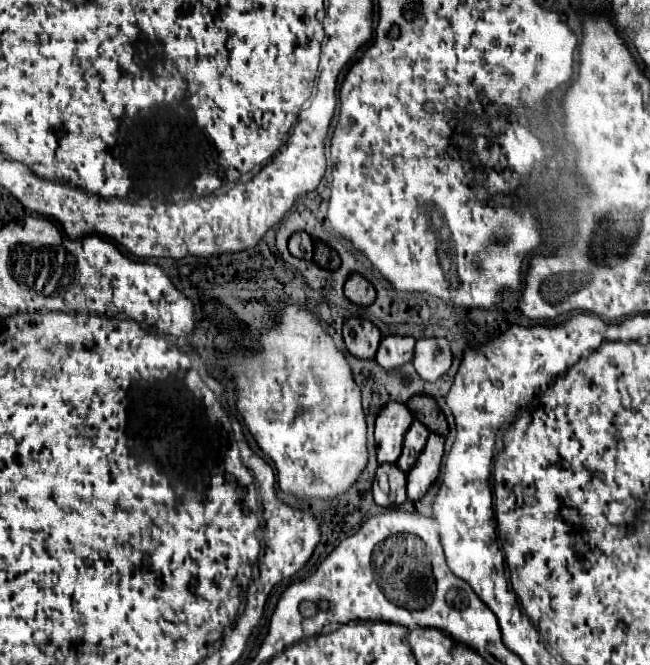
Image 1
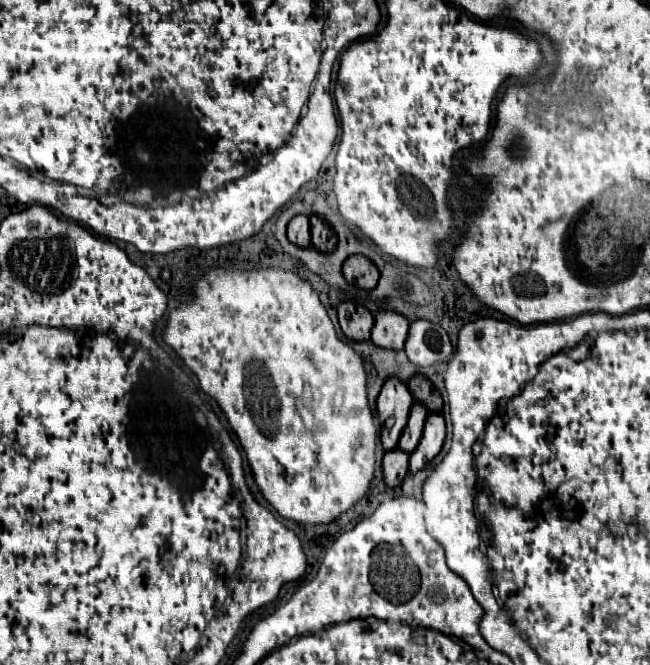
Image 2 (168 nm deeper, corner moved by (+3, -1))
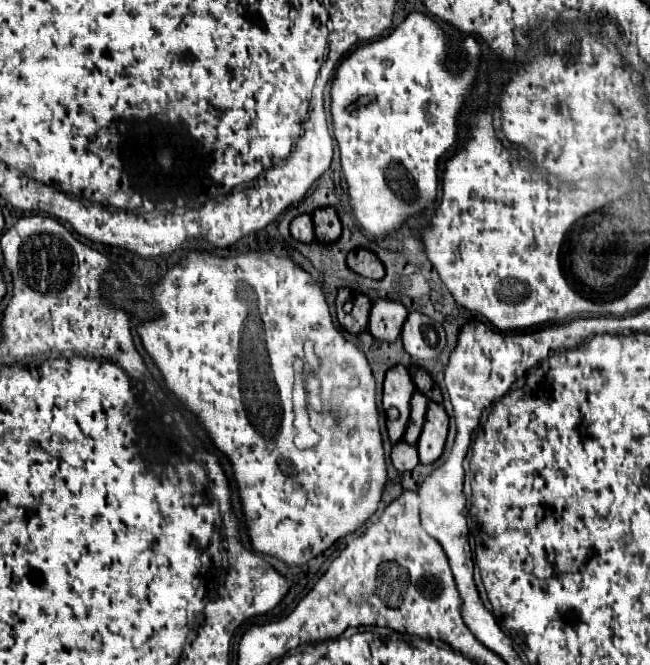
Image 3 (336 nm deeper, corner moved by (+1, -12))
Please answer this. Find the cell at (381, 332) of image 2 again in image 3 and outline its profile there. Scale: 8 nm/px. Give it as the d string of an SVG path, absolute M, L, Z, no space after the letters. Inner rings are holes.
M377 300L369 314L369 332L375 340L395 342L401 338L401 328L407 320L407 310L399 302Z

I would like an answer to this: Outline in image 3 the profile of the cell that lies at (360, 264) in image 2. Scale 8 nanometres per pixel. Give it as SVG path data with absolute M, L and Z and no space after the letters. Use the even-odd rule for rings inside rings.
M359 248L355 252L349 252L347 256L347 266L359 274L359 276L365 276L365 278L371 278L371 280L381 280L385 276L385 268L383 264L379 262L379 258L365 250L365 248Z

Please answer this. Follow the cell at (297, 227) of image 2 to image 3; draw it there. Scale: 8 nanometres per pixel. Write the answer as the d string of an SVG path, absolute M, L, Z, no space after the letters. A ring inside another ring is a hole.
M303 214L303 216L297 216L293 222L291 222L291 236L303 244L311 244L315 240L315 234L313 234L313 222L311 222L311 216L309 214Z

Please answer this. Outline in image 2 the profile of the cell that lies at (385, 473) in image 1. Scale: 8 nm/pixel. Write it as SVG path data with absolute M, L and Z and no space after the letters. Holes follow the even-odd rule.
M395 447L395 449L385 453L383 475L385 475L387 487L391 487L391 489L399 487L401 481L405 479L405 475L407 475L407 471L409 471L409 455L403 449Z

